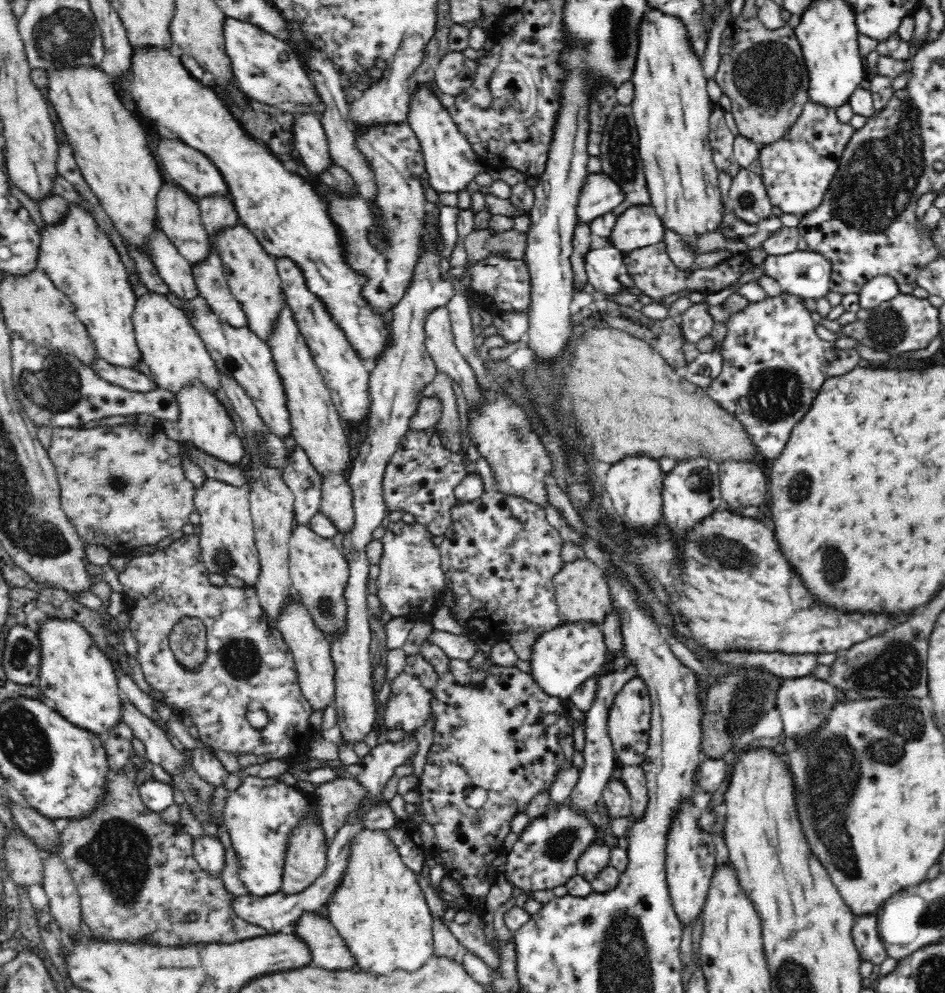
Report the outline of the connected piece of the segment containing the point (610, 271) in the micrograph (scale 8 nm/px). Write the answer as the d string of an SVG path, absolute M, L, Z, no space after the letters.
M611 242L602 248L592 248L585 254L585 269L590 284L597 294L614 295L625 286L618 280L624 255Z

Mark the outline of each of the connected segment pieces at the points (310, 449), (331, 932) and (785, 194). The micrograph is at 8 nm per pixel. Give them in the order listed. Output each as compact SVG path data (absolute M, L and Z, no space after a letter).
M285 292L280 294L280 310L276 312L276 318L272 318L272 334L268 334L266 344L284 385L288 421L292 427L291 435L321 476L319 512L334 523L337 532L352 530L352 489L348 488L345 471L353 460L350 457L348 435L332 403L330 391L324 384L323 376L308 349L308 343L300 332L298 322L295 321L295 314L292 314L291 306L287 305L286 295Z
M304 910L294 925L295 931L292 933L296 933L296 937L308 945L311 962L308 965L328 970L354 969L348 945L324 912Z
M808 102L784 138L761 147L761 177L770 203L786 214L802 217L818 208L838 170L839 158L856 131L850 123L838 121L836 108Z

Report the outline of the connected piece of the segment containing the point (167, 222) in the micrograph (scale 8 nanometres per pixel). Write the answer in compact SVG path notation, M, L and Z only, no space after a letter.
M164 182L157 194L157 222L164 234L173 242L178 252L191 265L199 265L200 261L207 261L211 253L211 239L207 233L207 227L203 225L200 207L196 199L177 187L175 183Z

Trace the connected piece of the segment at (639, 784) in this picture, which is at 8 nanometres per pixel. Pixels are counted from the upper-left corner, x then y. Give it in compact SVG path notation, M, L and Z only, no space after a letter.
M619 765L616 775L628 789L631 796L631 817L636 820L645 813L649 801L644 769L640 765Z

